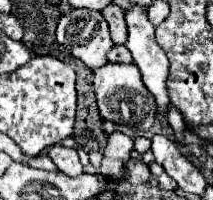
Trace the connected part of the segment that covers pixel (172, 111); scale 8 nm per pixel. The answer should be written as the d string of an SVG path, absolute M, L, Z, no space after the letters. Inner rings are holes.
M168 105L168 125L174 129L178 141L182 143L182 133L184 133L184 119L182 119L182 113L174 107L174 105Z

